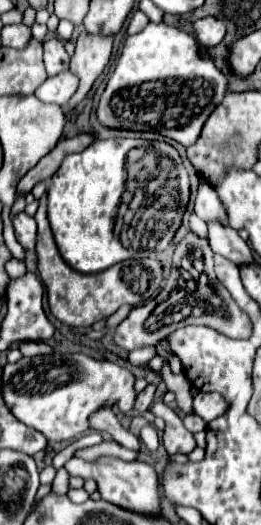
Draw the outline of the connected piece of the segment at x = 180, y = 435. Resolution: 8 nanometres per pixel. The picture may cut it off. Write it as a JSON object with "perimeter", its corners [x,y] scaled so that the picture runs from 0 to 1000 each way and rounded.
{"perimeter":[[[598,768],[582,775],[582,787],[636,802],[621,844],[644,863],[728,863],[751,851],[736,825],[705,813],[690,790],[659,775],[644,775],[628,768]]]}

